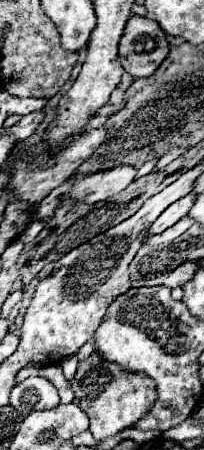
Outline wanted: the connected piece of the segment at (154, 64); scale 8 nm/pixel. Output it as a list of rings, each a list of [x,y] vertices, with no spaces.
[[[131,16],[119,42],[119,62],[133,78],[151,76],[167,58],[169,44],[155,20]]]

